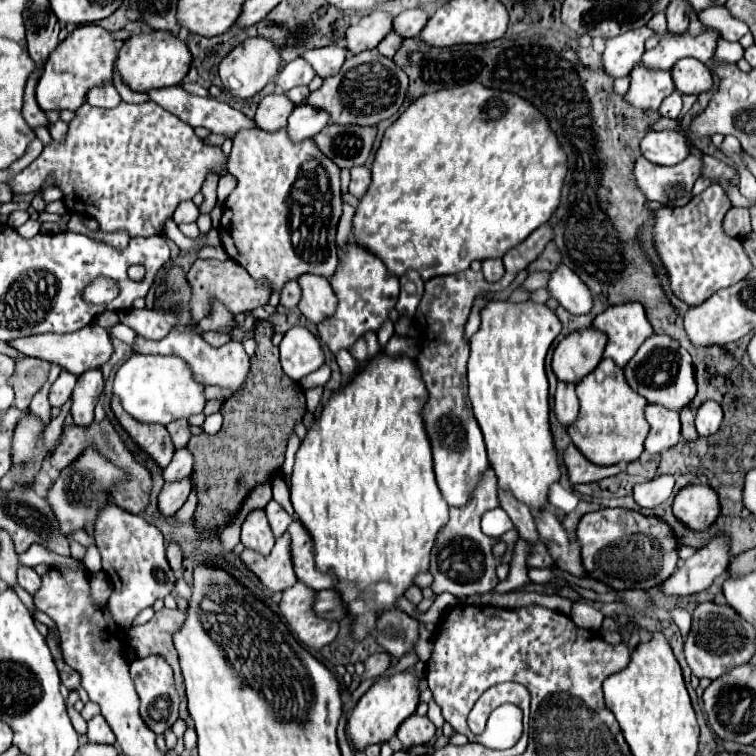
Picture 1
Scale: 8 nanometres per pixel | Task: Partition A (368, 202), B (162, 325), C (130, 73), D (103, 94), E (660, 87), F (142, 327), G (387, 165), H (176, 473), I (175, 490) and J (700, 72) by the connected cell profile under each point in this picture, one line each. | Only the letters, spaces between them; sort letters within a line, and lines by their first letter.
A G
B F
C
D
E
H
I
J

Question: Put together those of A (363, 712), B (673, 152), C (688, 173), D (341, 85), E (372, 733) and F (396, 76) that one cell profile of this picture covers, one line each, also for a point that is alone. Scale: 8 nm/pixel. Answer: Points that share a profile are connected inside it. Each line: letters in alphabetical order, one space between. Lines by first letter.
A E
B
C
D F

